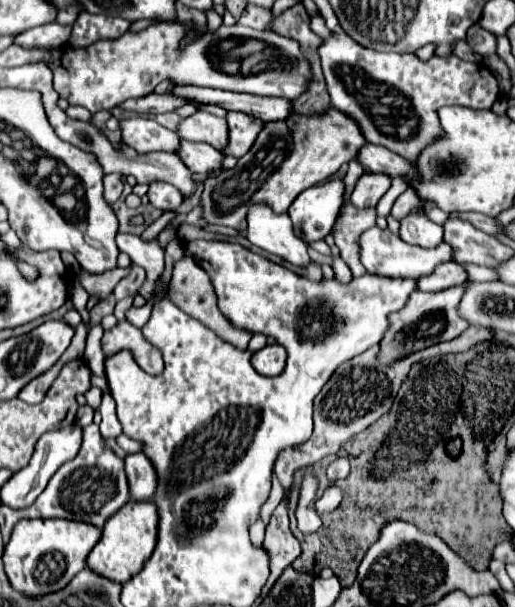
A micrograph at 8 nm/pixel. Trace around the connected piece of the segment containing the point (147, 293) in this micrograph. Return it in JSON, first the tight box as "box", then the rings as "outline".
{"box":[117,233,163,299],"outline":[[[119,233],[117,235],[117,247],[119,251],[127,253],[135,265],[145,267],[147,271],[147,283],[143,285],[141,295],[149,299],[155,291],[155,281],[163,273],[163,247],[157,239],[143,241],[141,235],[135,233]]]}

